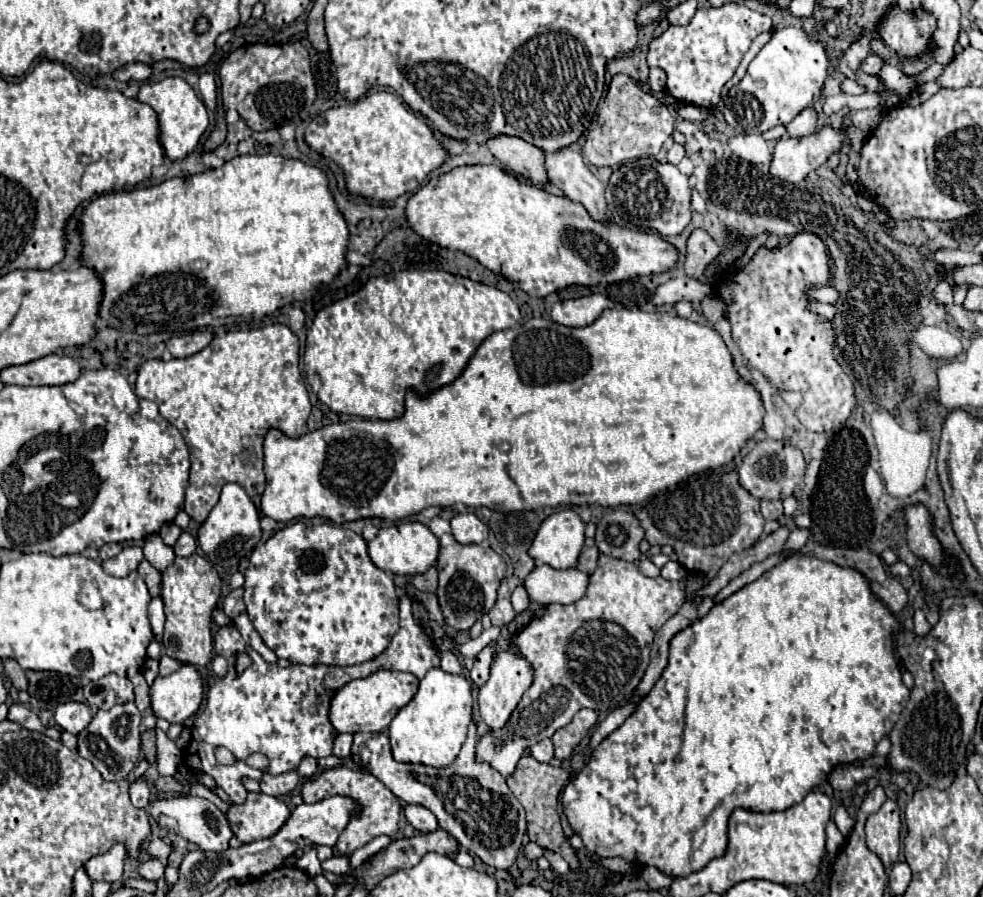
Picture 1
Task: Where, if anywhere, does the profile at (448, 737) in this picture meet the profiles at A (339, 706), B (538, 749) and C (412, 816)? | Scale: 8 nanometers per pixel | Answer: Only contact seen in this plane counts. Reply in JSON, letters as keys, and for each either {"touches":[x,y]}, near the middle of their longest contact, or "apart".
{"A":{"touches":[404,705]},"B":"apart","C":"apart"}

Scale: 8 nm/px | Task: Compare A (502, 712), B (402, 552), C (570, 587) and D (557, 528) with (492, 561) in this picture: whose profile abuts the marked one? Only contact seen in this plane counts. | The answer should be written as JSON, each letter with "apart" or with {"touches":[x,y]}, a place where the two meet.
{"A":"apart","B":{"touches":[438,551]},"C":"apart","D":"apart"}

